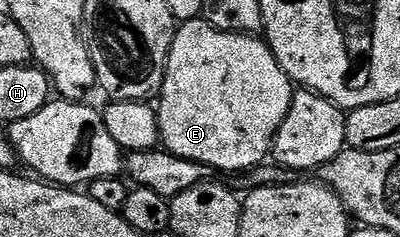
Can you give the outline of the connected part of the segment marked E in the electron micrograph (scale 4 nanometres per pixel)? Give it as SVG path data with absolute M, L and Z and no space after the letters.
M203 19L183 22L177 28L172 40L170 55L168 56L168 70L164 76L164 85L160 88L158 94L158 102L160 101L160 105L158 104L160 140L163 148L182 159L190 159L191 161L202 163L212 171L221 169L224 173L240 173L243 169L255 170L257 167L265 164L266 158L272 152L272 140L276 137L278 127L282 127L282 119L286 119L286 111L290 111L293 92L294 83L286 75L286 71L282 71L282 67L278 63L276 56L272 54L272 49L268 46L267 40L247 33L224 33L220 29L215 29L210 22Z

